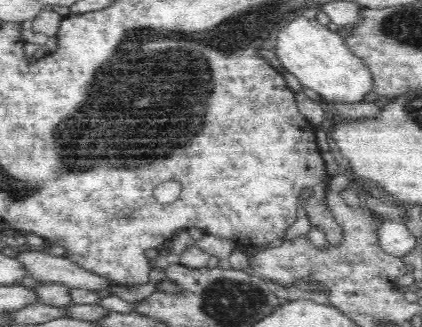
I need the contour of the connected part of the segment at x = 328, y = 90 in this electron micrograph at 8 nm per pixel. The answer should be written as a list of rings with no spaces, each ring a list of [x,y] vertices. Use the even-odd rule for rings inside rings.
[[[295,16],[276,33],[274,52],[288,72],[294,74],[303,87],[311,88],[326,102],[359,104],[373,88],[373,75],[361,57],[355,55],[343,40],[343,34],[331,31],[316,19]]]

